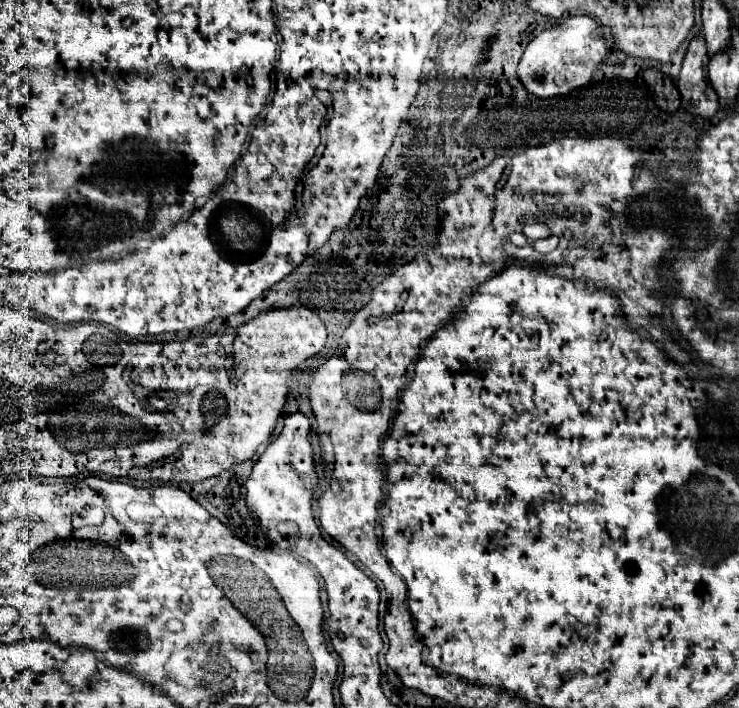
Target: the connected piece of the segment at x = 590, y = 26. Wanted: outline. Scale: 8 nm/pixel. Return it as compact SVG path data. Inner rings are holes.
M569 16L555 28L537 34L529 42L517 66L517 78L531 94L539 98L565 96L571 90L585 86L607 56L609 50L599 24L591 16Z

